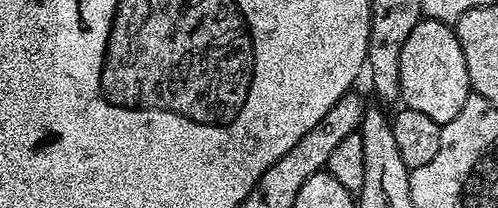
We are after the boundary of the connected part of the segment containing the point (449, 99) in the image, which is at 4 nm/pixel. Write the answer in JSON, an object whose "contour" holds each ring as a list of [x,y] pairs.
{"contour":[[[420,17],[419,23],[409,32],[401,48],[399,64],[399,92],[404,102],[410,109],[425,112],[429,120],[440,124],[453,120],[461,108],[465,108],[467,97],[473,93],[469,80],[469,68],[465,64],[465,52],[461,52],[461,44],[457,40],[454,29],[448,23],[439,21],[438,18]]]}

